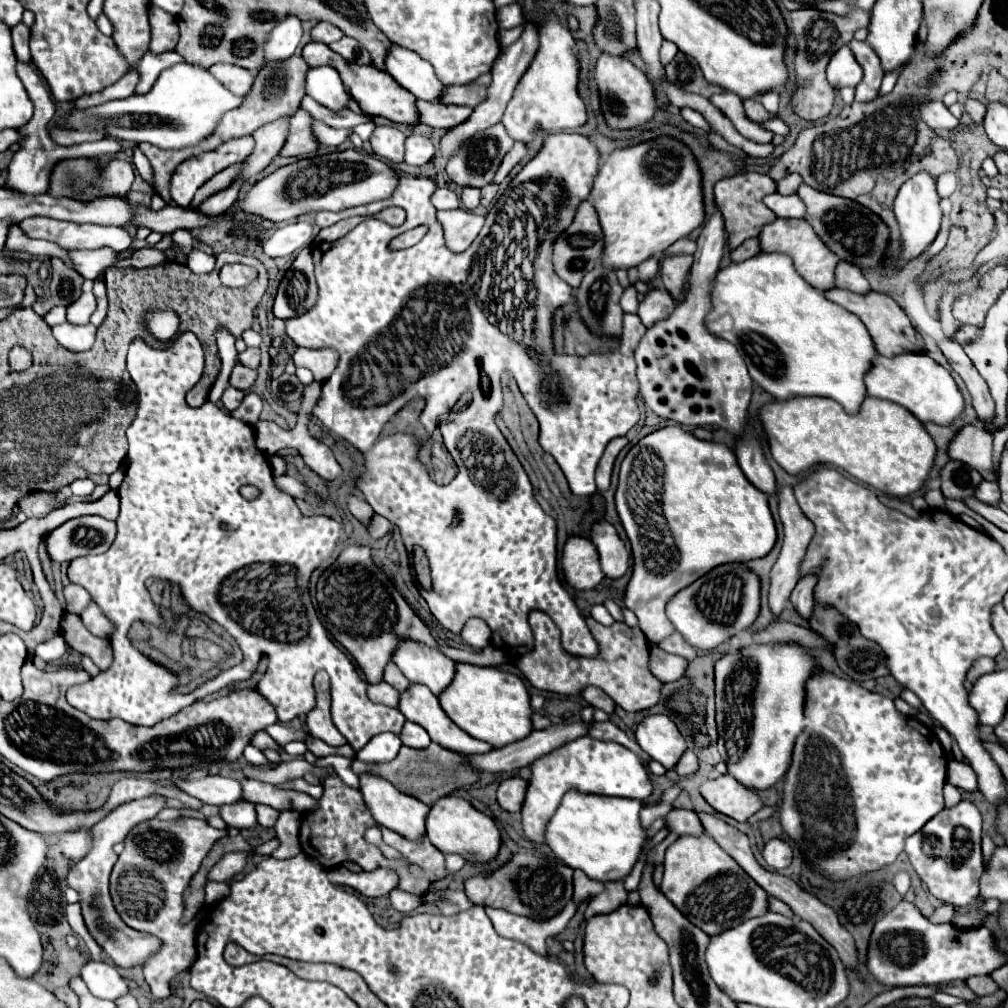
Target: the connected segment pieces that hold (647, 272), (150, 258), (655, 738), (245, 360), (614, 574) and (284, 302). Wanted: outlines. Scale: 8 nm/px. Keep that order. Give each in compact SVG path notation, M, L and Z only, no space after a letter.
M648 258L646 262L642 262L640 266L630 268L628 270L629 285L634 285L637 280L642 280L642 282L648 282L652 278L656 278L658 274L658 262L656 258Z
M142 248L142 250L136 250L132 256L122 258L114 266L116 268L150 268L150 266L158 266L164 262L166 262L164 252L160 252L156 248Z
M666 714L646 716L636 726L634 736L640 748L648 752L654 760L658 760L666 770L672 770L686 750L684 736Z
M246 348L244 352L238 354L238 362L248 368L258 368L260 366L260 348Z
M600 520L592 526L590 540L594 546L598 544L596 550L600 556L602 572L608 578L620 578L630 566L630 554L628 554L624 542L620 540L616 528L610 522Z
M304 248L292 266L286 270L278 294L274 300L274 316L276 318L292 318L298 314L304 314L316 304L318 296L318 286L314 280L314 264L312 264L312 254L310 248Z

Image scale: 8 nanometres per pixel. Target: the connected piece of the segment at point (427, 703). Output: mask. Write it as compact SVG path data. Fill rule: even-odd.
M412 684L410 690L402 692L398 708L410 722L420 724L434 742L438 742L448 750L466 756L492 750L488 742L480 742L470 734L464 734L464 730L460 730L458 726L452 726L444 710L440 710L438 698L424 684Z

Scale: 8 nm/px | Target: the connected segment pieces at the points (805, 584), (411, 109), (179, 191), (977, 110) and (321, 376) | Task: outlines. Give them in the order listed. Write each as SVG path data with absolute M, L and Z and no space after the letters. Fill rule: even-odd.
M808 574L808 576L804 576L804 578L796 584L796 588L794 588L792 596L790 596L796 612L798 612L804 620L812 618L812 608L814 608L812 590L814 590L814 584L816 584L814 574Z
M308 42L302 50L302 58L306 60L308 66L332 66L342 82L346 92L358 102L358 106L362 108L364 114L368 116L384 116L392 122L408 122L408 124L416 124L418 122L418 110L416 110L416 98L414 94L408 94L408 90L404 90L388 72L382 72L374 66L360 66L360 64L352 64L344 58L340 58L340 54L336 54L334 50L330 50L326 44L322 42Z
M240 136L224 142L212 152L184 160L172 174L170 194L178 206L190 206L196 191L220 170L242 162L254 148L252 136Z
M968 100L966 102L966 112L970 114L970 118L976 122L976 124L982 124L982 120L984 120L984 114L986 114L986 104L982 104L982 102L978 102L978 100Z
M298 348L296 354L292 356L292 360L296 362L296 366L304 366L304 368L312 370L314 380L324 382L334 372L334 368L338 364L338 354L332 348L322 348L322 350Z

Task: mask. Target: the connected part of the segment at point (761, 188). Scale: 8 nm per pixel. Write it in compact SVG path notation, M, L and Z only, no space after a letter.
M742 172L730 178L722 178L716 182L714 186L714 194L716 194L716 202L722 208L724 220L726 220L726 232L728 232L728 244L730 250L738 248L744 240L758 236L762 226L776 220L776 214L762 202L762 198L766 194L774 194L776 192L776 184L768 174L760 174L760 172Z

